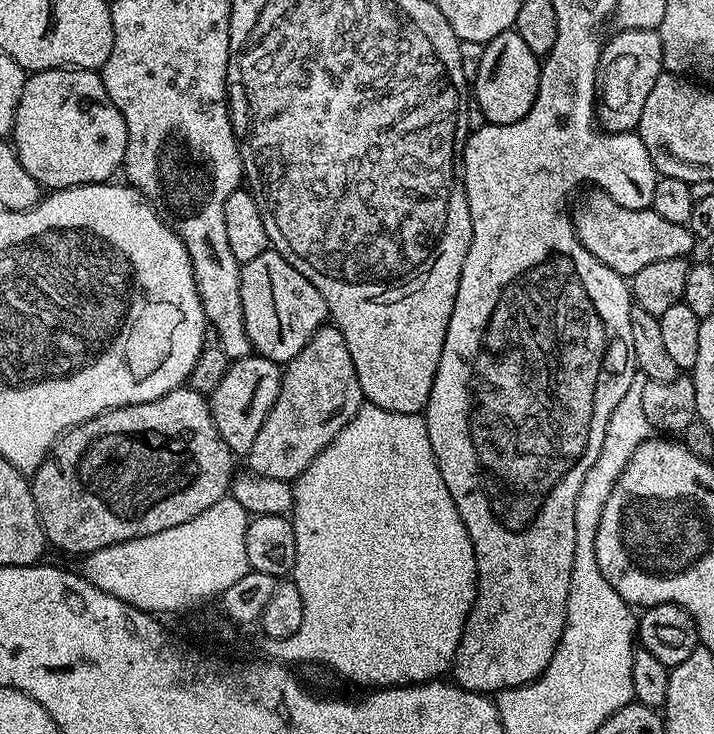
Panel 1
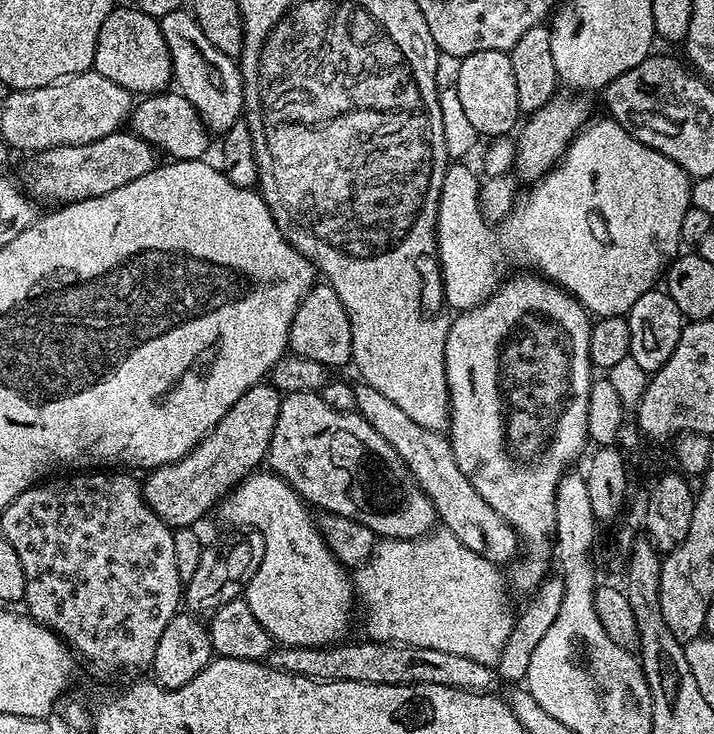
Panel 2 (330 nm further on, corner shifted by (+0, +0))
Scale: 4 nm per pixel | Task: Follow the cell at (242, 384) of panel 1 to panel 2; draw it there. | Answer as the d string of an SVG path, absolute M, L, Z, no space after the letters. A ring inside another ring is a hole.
M319 391L290 393L281 399L278 422L274 426L274 438L270 438L266 464L271 471L283 478L300 495L301 500L307 502L313 509L320 508L321 513L332 513L342 515L343 518L353 519L354 522L369 527L376 533L377 537L390 540L413 540L419 536L428 535L437 527L436 511L430 498L417 486L416 479L410 474L406 462L402 462L402 458L398 458L398 452L394 450L394 446L390 446L390 442L386 442L386 438L382 438L382 434L378 434L378 430L374 430L374 426L370 426L370 422L366 422L366 418L361 416L359 412L355 410L343 412L326 406L323 395Z

